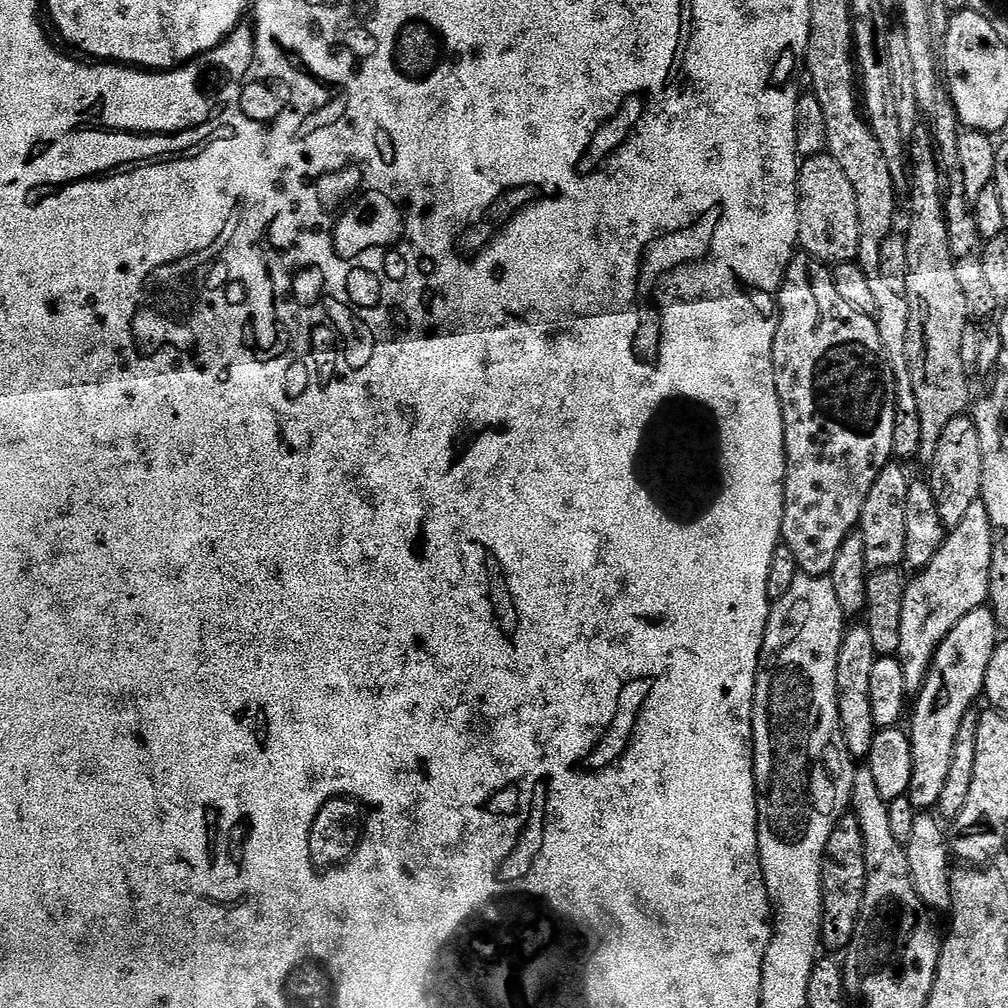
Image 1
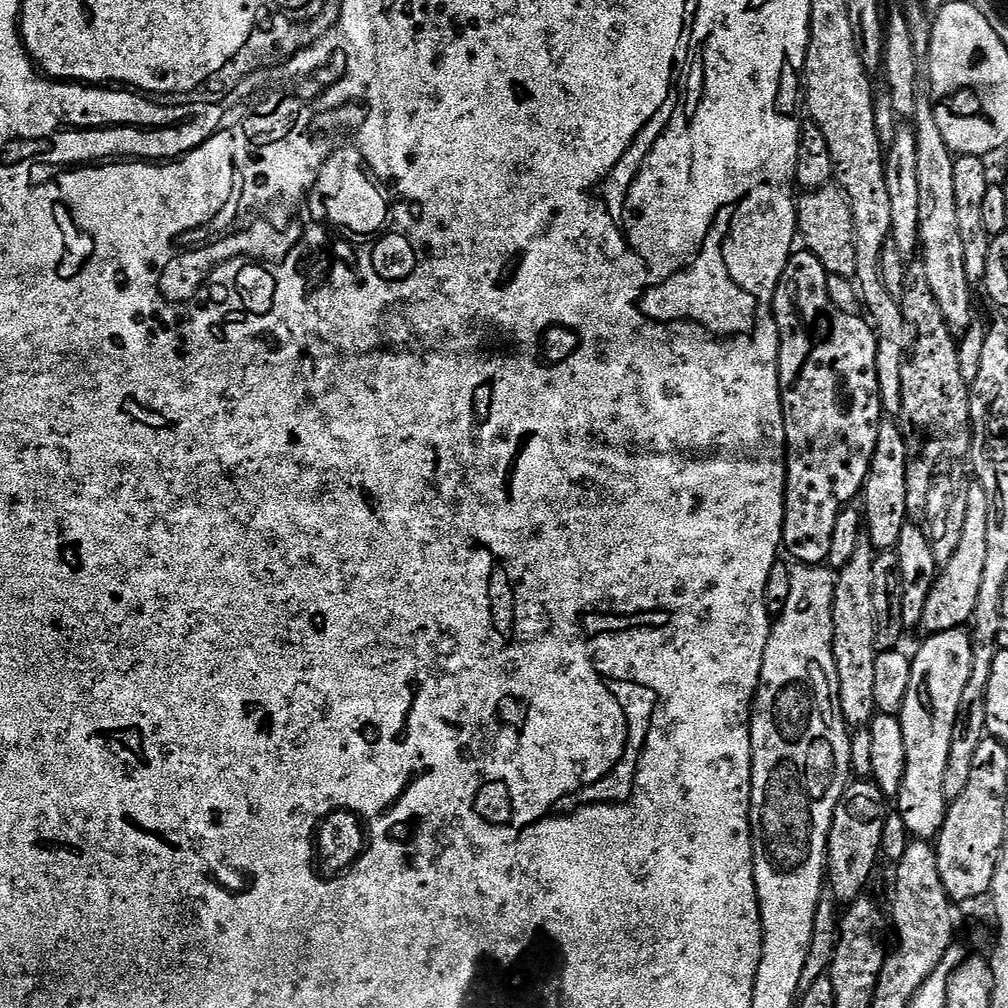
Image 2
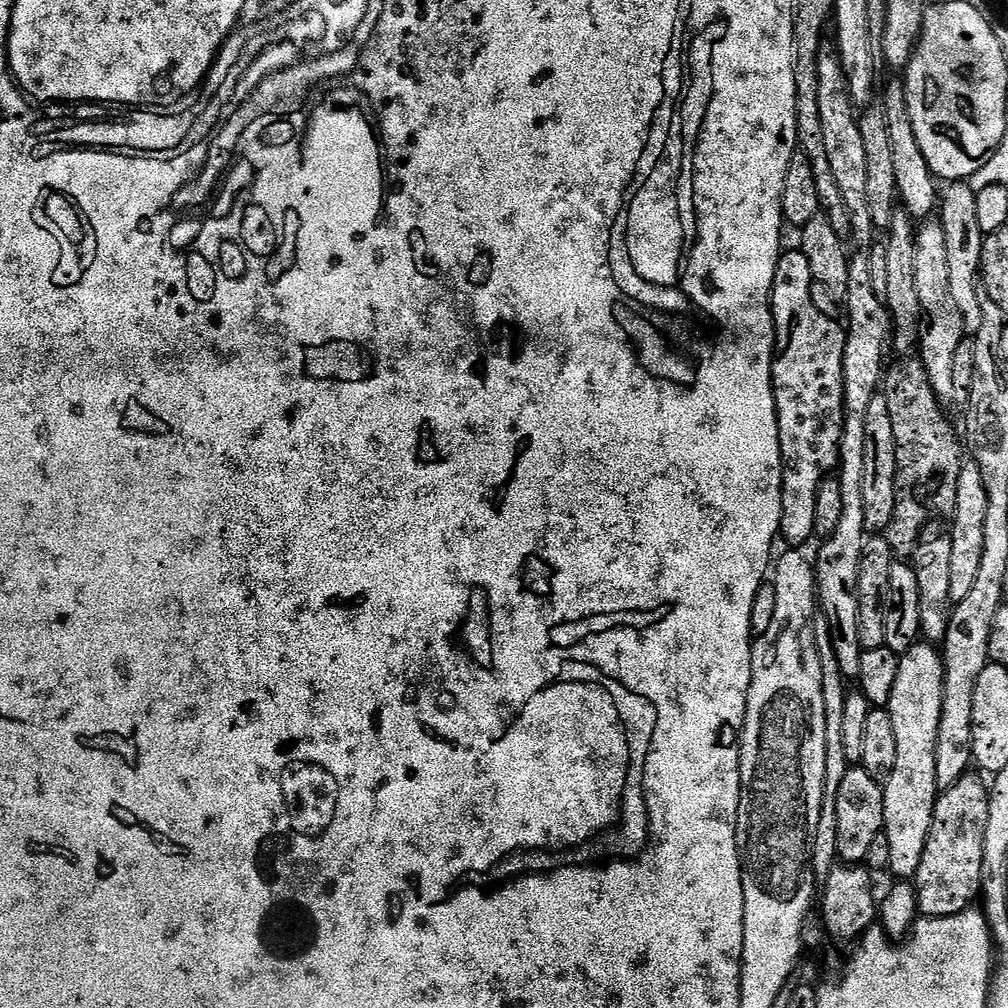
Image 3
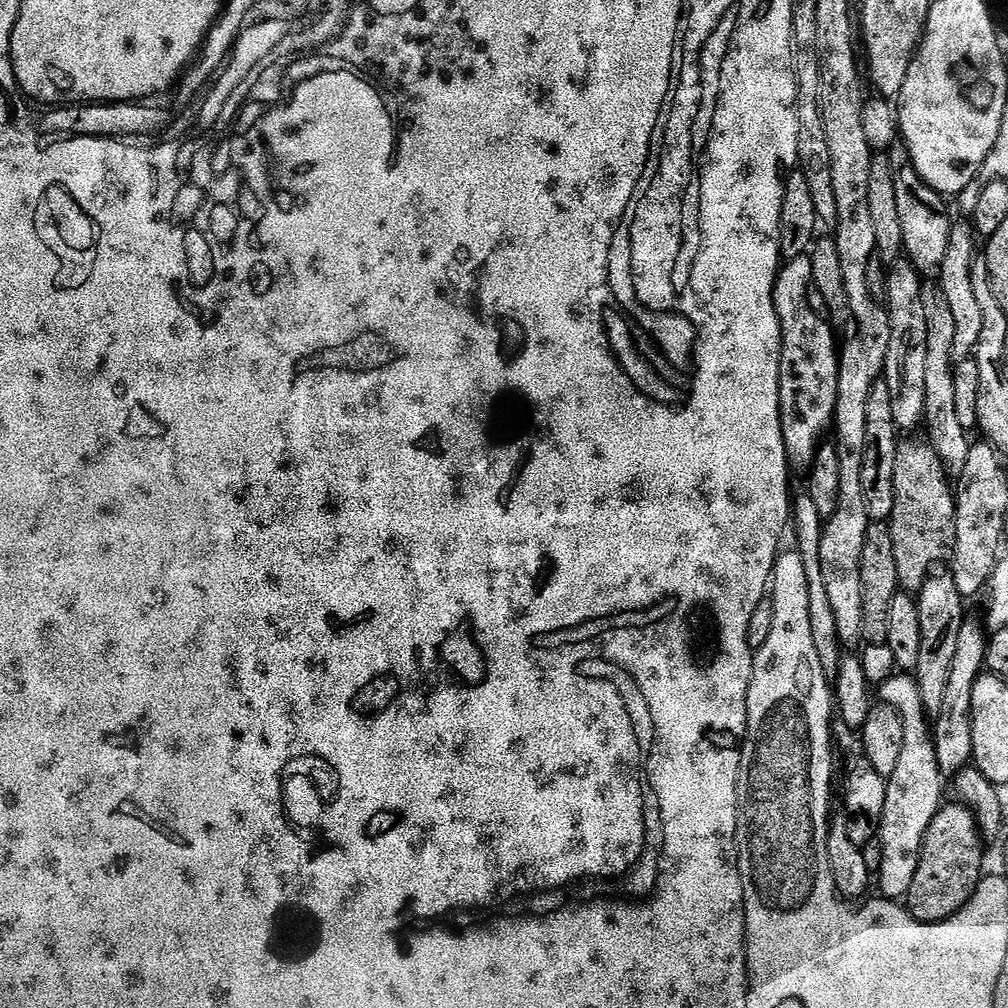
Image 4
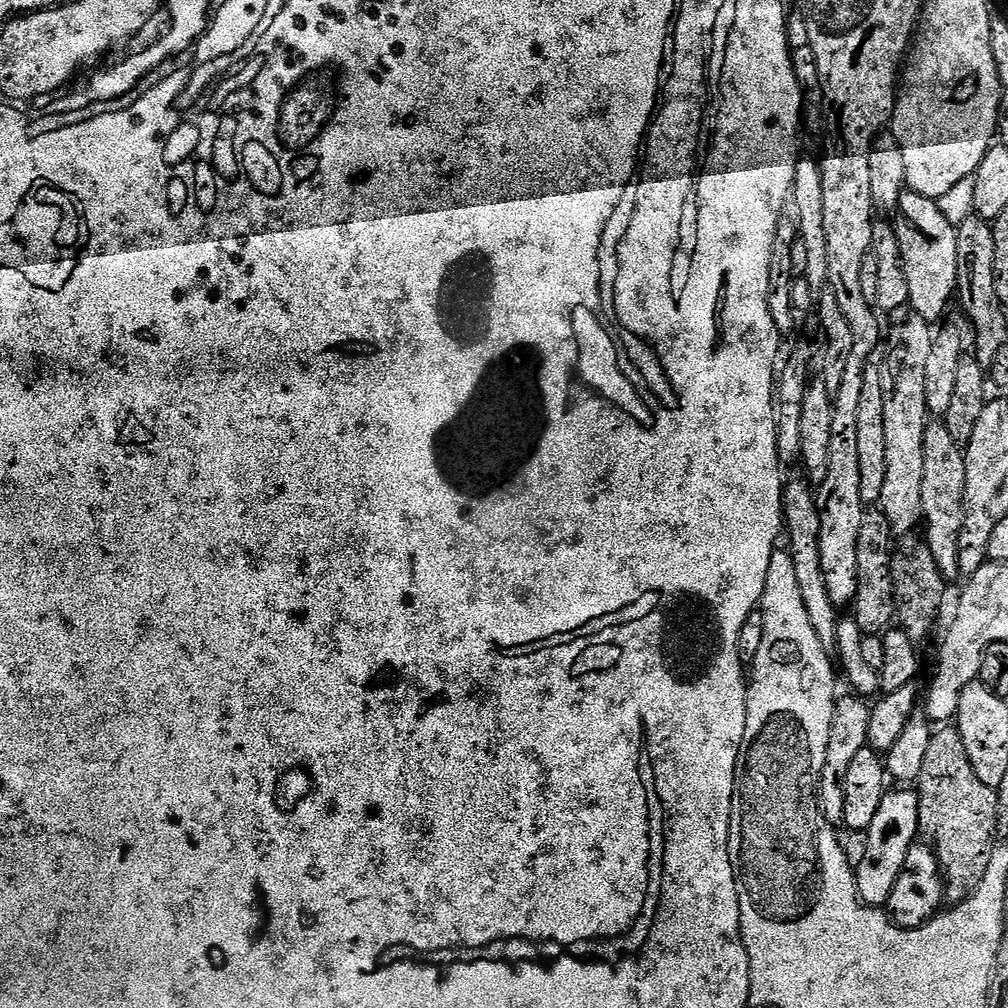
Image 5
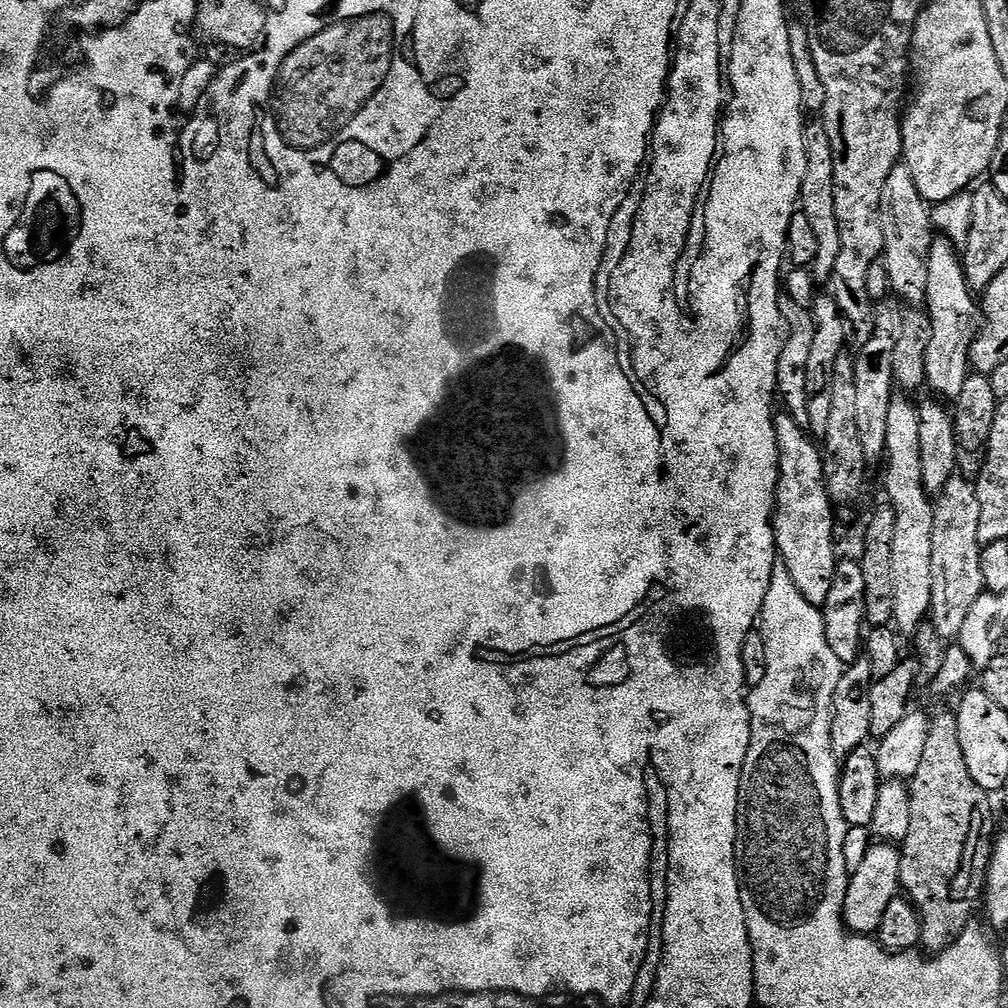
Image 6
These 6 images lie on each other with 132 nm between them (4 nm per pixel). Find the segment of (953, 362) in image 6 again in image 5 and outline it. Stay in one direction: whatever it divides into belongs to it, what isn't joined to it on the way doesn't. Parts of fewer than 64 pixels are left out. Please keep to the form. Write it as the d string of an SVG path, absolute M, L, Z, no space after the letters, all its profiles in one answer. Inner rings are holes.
M911 190L901 194L899 215L904 215L908 225L899 229L900 249L906 266L906 282L910 282L911 311L919 319L929 322L943 321L949 315L952 295L957 295L962 280L962 261L958 258L957 225L942 214L939 203L933 197L923 196Z

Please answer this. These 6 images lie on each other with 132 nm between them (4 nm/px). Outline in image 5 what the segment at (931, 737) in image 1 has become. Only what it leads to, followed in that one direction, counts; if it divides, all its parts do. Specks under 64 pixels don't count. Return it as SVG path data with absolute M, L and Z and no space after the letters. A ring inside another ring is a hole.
M889 791L885 794L882 806L878 806L878 814L874 814L874 822L866 833L868 849L864 852L864 861L861 862L860 868L858 864L855 869L856 888L865 904L887 905L900 875L904 873L904 863L908 861L912 845L917 843L916 832L920 831L919 795L915 791Z

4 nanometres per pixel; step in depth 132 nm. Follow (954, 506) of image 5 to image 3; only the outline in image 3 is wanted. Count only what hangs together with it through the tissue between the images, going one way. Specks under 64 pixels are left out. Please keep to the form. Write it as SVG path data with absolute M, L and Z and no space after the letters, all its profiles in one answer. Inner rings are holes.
M932 218L919 225L916 249L914 271L917 276L918 302L926 321L926 331L922 336L922 363L928 371L936 395L941 401L948 402L954 394L954 354L958 354L958 346L966 338L966 333L962 310L958 310L958 305L954 303L954 294L950 294L950 257L946 254L946 234L939 219Z

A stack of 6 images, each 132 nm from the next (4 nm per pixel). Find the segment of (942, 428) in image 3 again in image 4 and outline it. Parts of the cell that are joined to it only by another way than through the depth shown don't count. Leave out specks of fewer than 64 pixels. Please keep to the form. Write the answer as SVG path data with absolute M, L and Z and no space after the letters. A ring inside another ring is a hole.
M901 443L894 458L894 506L886 523L890 542L894 546L894 570L898 570L897 585L905 593L919 593L935 564L949 559L956 540L956 497L953 487L944 481L943 467L931 444Z

